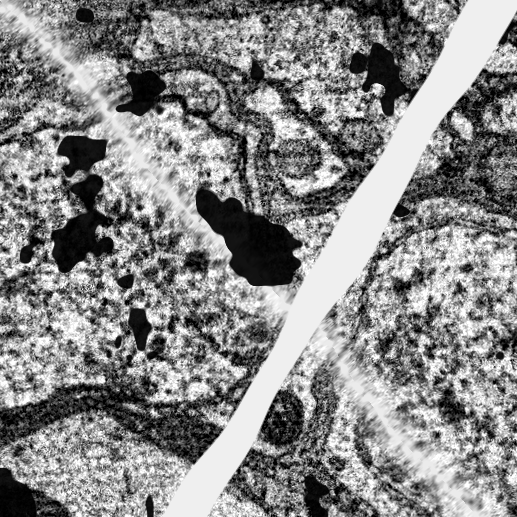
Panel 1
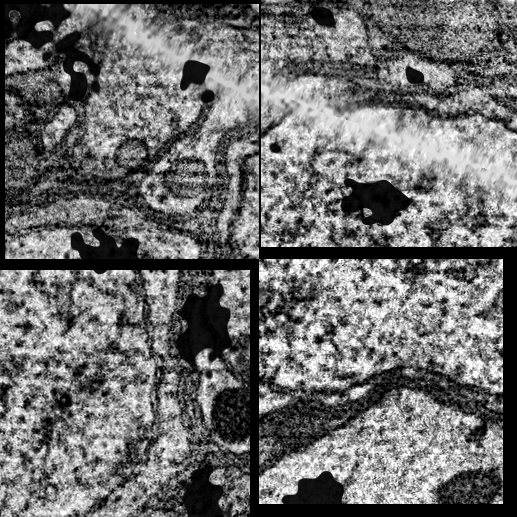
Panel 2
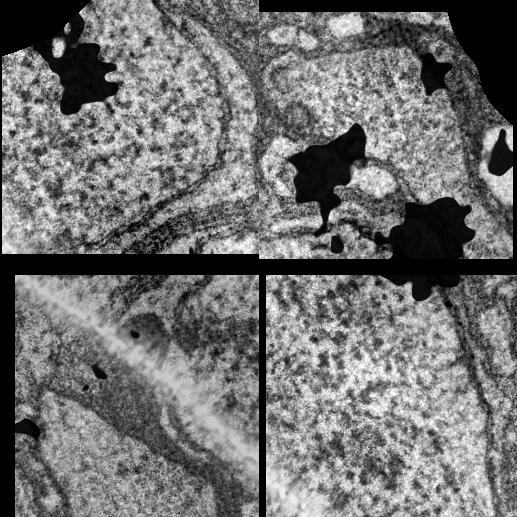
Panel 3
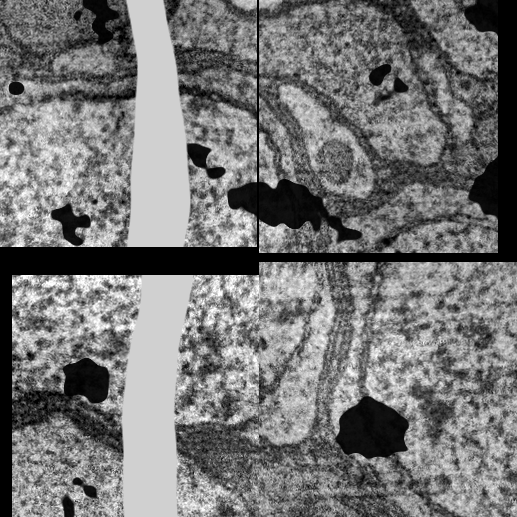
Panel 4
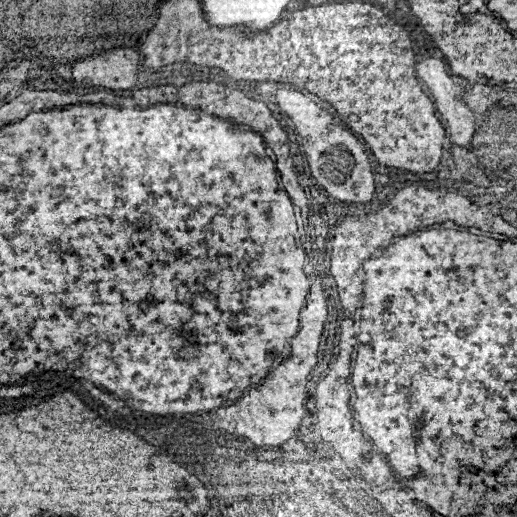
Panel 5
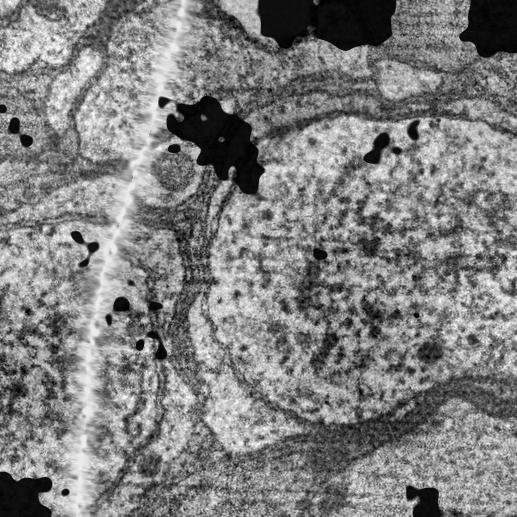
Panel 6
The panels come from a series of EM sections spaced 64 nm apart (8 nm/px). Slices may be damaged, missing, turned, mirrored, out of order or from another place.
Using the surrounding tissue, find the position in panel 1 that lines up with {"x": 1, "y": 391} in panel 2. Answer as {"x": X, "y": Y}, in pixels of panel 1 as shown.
{"x": 502, "y": 382}

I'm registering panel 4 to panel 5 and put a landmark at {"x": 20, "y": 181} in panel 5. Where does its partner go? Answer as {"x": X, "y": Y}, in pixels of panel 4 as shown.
{"x": 1, "y": 169}

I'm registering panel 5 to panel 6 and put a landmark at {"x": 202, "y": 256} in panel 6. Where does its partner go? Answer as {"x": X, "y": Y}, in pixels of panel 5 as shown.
{"x": 311, "y": 246}

